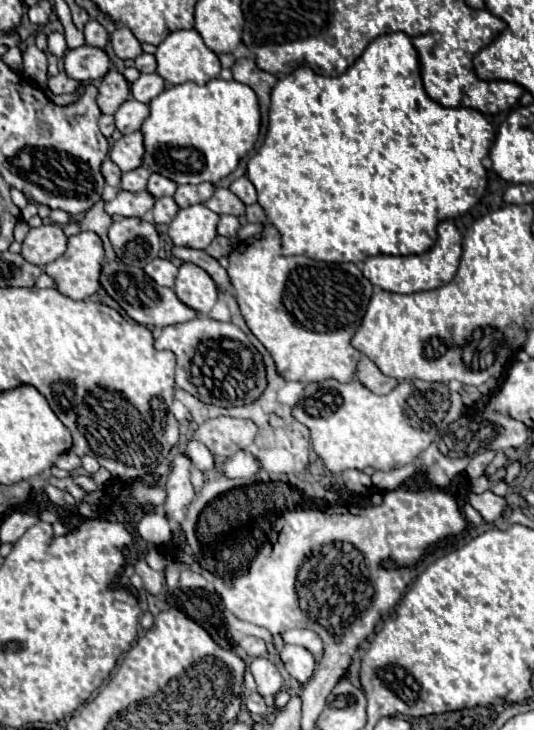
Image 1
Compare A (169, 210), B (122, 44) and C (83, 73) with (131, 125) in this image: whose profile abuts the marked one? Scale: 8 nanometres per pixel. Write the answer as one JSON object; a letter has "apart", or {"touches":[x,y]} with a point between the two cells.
{"A":"apart","B":"apart","C":"apart"}

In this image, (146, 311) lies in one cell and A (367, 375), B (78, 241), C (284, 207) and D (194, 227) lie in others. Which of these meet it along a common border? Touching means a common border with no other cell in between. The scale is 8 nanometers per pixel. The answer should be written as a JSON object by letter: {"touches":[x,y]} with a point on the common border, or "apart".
{"A":"apart","B":{"touches":[100,274]},"C":"apart","D":"apart"}

